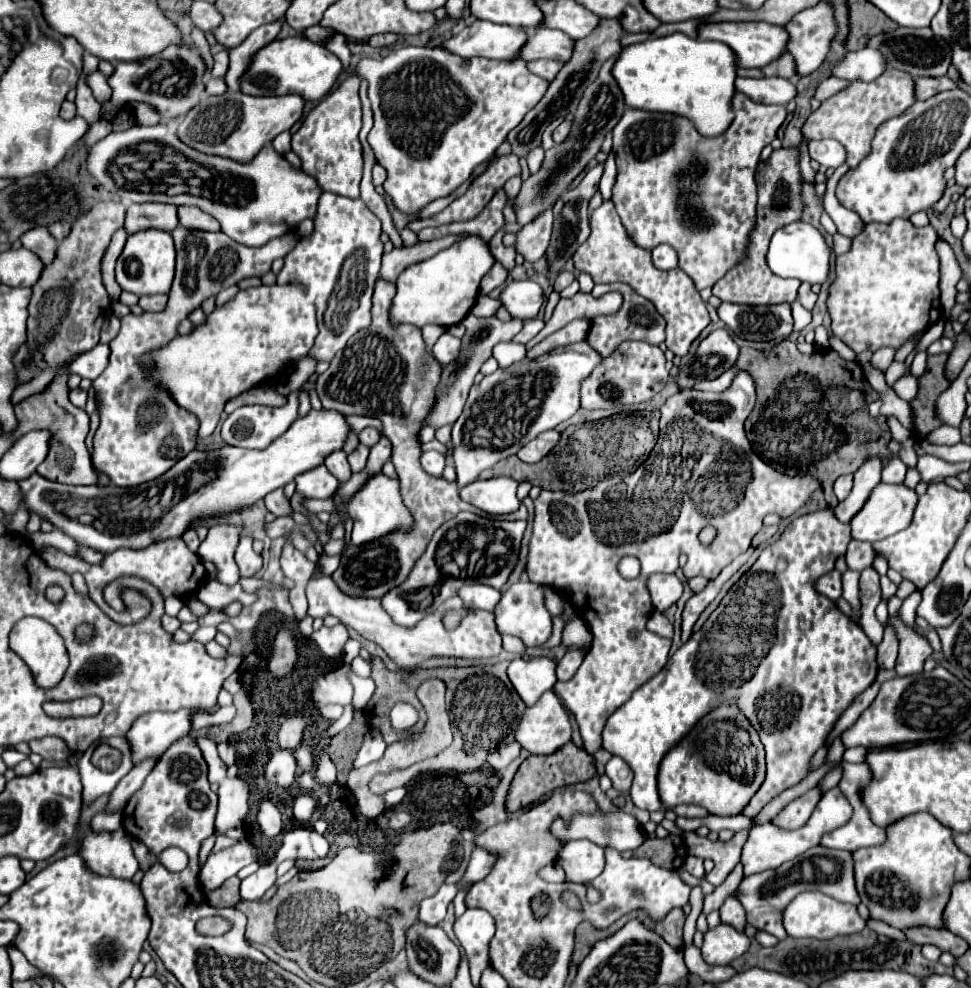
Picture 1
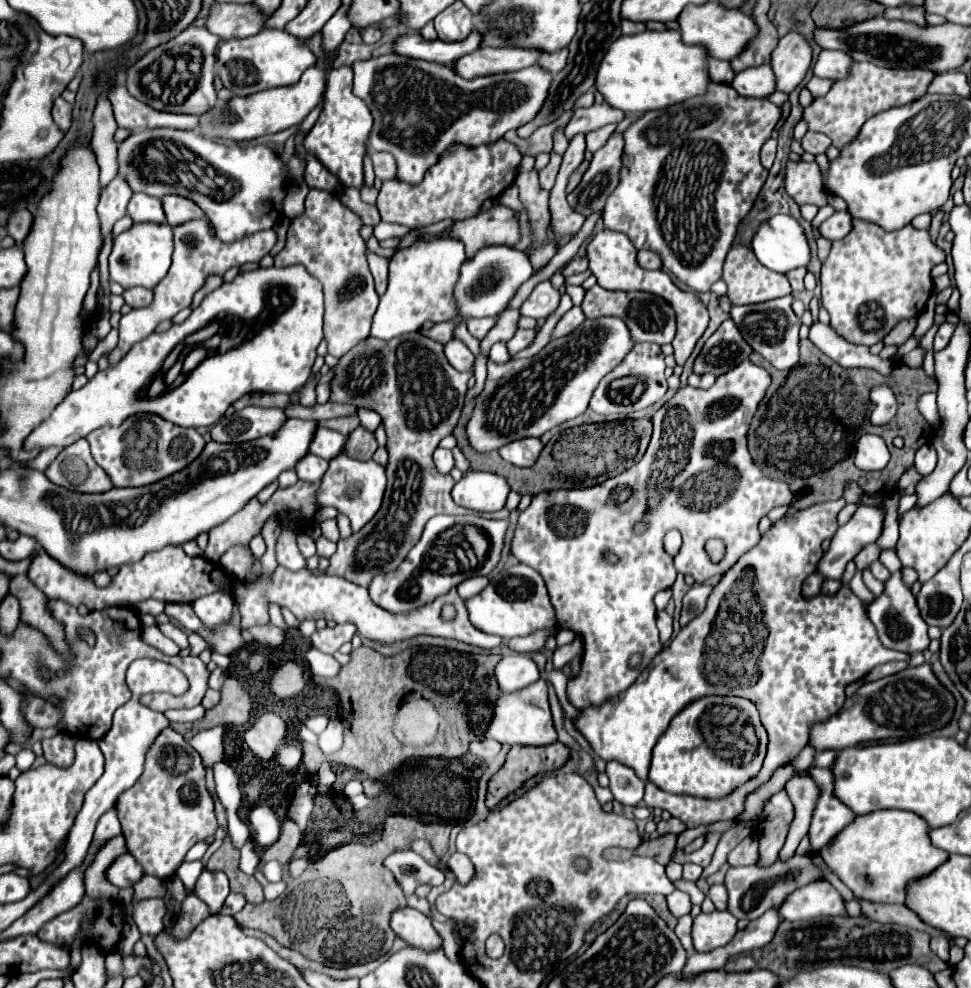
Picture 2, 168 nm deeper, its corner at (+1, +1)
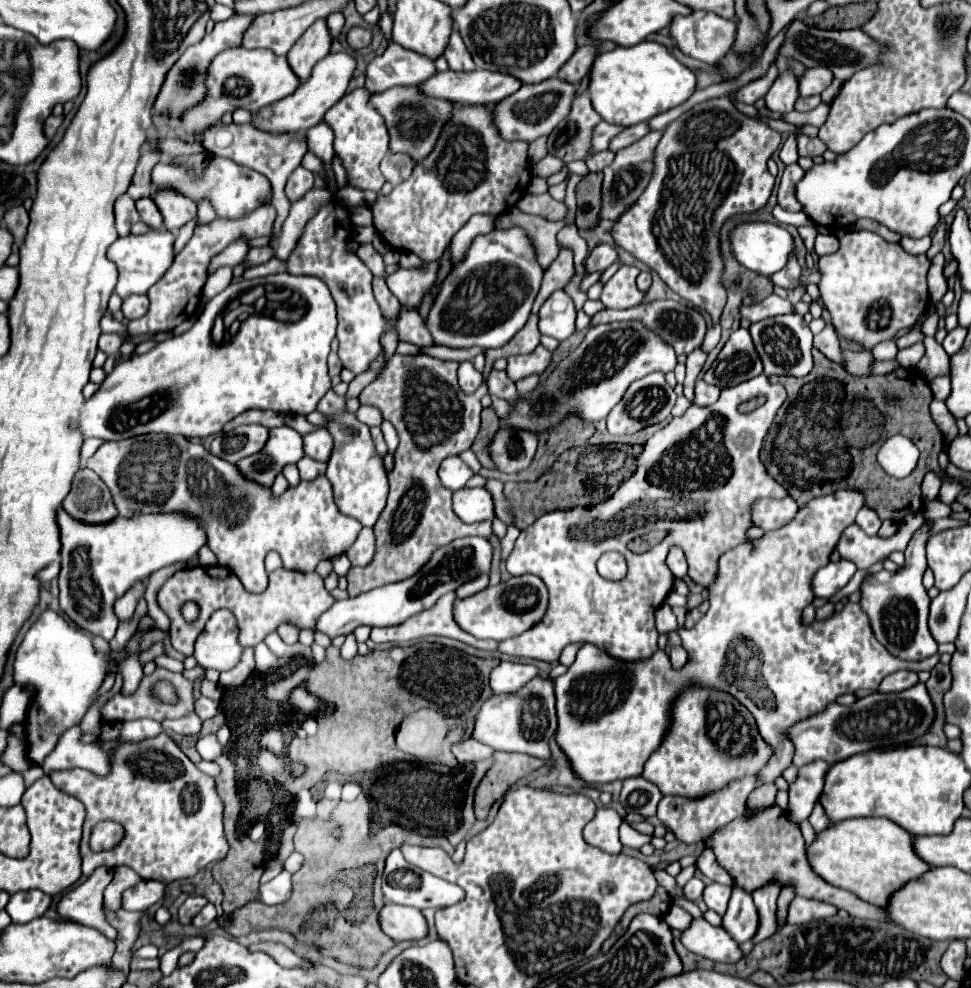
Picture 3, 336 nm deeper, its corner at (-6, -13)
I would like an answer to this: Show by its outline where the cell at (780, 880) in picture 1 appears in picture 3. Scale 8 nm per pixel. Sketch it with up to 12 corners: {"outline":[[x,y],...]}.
{"outline":[[735,888],[723,928],[741,944],[755,936],[759,916],[751,896]]}

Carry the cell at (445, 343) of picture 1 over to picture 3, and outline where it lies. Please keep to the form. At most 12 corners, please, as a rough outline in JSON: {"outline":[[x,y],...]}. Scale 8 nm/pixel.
{"outline":[[471,362],[459,366],[459,386],[473,394],[483,384]]}

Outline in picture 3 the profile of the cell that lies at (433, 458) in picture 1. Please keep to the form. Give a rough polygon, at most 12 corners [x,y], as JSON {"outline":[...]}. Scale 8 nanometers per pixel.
{"outline":[[459,456],[441,462],[439,478],[451,490],[463,488],[473,470]]}

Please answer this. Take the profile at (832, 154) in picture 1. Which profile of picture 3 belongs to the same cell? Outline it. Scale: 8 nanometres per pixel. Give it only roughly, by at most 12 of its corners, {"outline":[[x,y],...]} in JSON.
{"outline":[[799,134],[799,156],[821,156],[827,146],[817,136]]}

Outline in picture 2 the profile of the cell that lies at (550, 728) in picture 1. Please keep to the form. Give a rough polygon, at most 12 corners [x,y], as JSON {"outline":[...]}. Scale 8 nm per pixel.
{"outline":[[546,680],[500,694],[486,732],[500,744],[558,740]]}

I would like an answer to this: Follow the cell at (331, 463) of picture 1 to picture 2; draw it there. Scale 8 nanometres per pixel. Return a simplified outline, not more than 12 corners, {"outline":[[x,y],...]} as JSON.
{"outline":[[320,428],[310,452],[332,460],[342,452],[346,436]]}

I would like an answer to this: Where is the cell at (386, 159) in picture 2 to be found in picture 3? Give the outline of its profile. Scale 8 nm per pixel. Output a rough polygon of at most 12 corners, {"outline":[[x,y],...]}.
{"outline":[[387,154],[381,172],[393,186],[411,176],[407,154]]}

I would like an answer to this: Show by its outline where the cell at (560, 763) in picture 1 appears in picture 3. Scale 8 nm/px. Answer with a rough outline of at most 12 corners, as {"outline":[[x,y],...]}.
{"outline":[[495,752],[475,790],[475,818],[519,778],[543,766],[527,754]]}

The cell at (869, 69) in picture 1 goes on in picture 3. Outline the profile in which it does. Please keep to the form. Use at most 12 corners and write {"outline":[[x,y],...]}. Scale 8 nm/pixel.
{"outline":[[809,68],[799,78],[799,94],[821,94],[831,84],[829,68]]}

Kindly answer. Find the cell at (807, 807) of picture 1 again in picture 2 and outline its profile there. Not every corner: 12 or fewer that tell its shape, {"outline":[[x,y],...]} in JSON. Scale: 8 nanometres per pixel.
{"outline":[[786,790],[758,818],[760,862],[772,864],[794,820]]}

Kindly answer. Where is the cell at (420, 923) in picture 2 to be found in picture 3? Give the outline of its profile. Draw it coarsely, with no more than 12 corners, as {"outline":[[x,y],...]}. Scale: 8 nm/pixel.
{"outline":[[385,902],[381,930],[395,942],[427,936],[423,914],[411,906]]}

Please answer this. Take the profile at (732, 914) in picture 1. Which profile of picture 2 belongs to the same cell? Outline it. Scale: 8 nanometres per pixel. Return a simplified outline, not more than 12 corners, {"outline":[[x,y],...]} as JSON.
{"outline":[[724,884],[710,886],[710,900],[716,910],[728,910]]}

